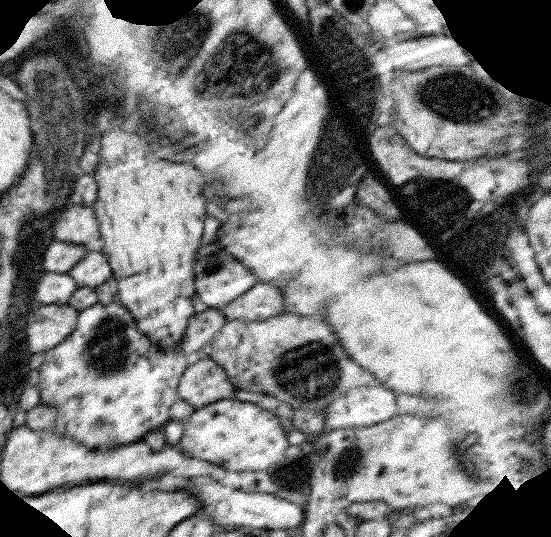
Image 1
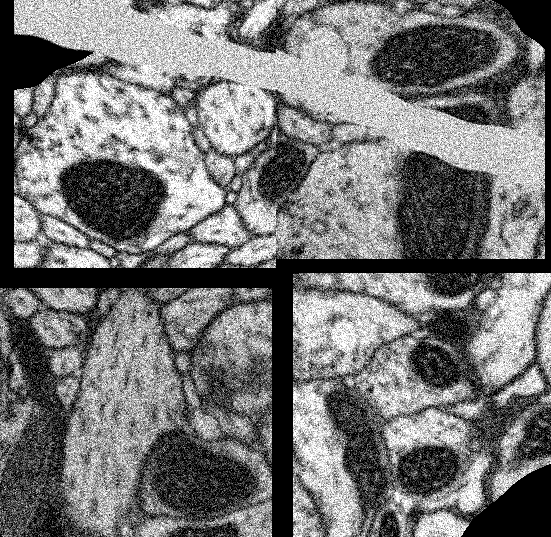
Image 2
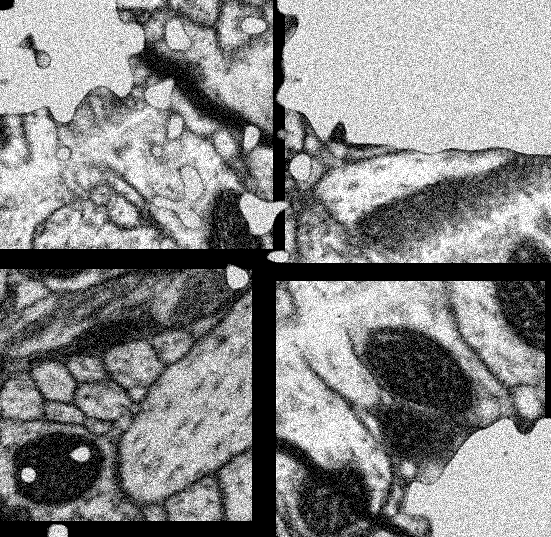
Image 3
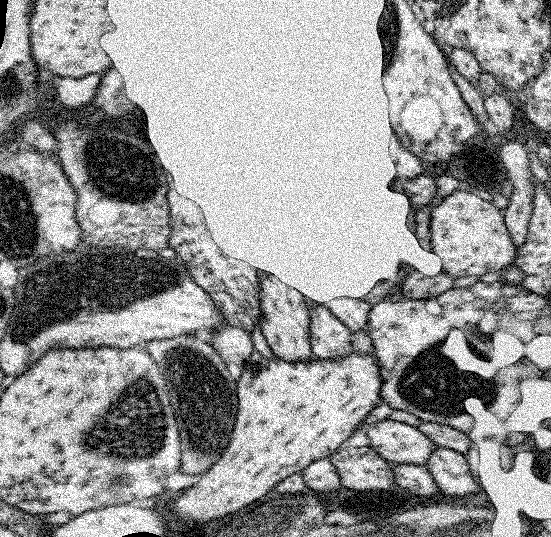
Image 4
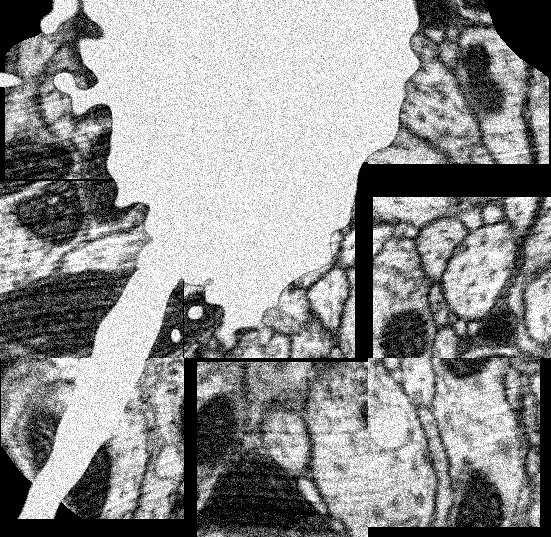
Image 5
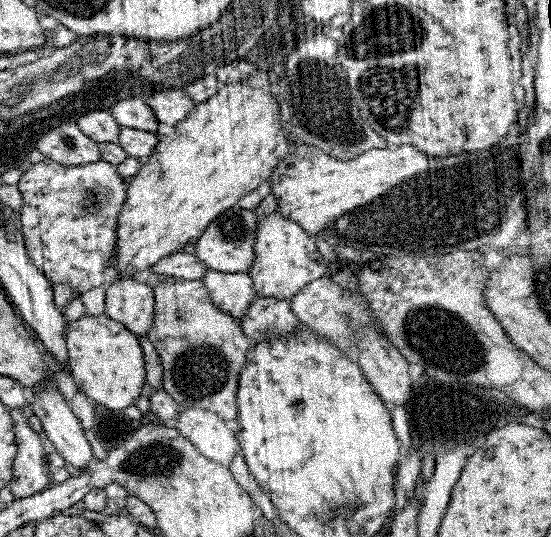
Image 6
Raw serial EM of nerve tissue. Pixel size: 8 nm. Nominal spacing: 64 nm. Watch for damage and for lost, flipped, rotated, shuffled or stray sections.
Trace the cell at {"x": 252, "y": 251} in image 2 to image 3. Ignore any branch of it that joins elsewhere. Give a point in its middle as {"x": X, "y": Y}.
{"x": 235, "y": 25}

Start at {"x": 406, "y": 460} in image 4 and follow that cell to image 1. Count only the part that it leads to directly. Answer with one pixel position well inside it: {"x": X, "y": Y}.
{"x": 94, "y": 270}

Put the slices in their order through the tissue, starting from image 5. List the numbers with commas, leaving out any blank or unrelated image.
5, 6, 1, 3, 4, 2

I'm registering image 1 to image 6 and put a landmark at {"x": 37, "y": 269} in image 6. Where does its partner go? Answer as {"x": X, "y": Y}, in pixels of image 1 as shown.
{"x": 115, "y": 438}

